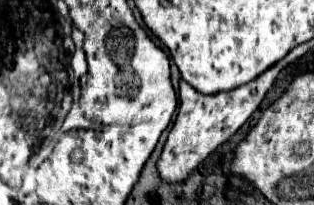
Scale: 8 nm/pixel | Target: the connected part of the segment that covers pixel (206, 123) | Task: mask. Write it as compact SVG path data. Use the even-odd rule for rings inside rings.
M290 51L284 59L280 59L278 65L270 67L270 71L262 73L258 79L236 87L230 93L224 95L198 95L188 83L180 81L180 105L178 105L178 117L168 133L168 141L164 143L162 155L156 163L158 167L158 175L162 179L162 183L184 183L190 173L212 153L216 151L222 143L226 143L246 121L248 117L260 107L264 95L268 93L268 89L272 87L274 79L278 77L278 73L294 63L296 59L290 59L290 55L294 55L294 51Z

